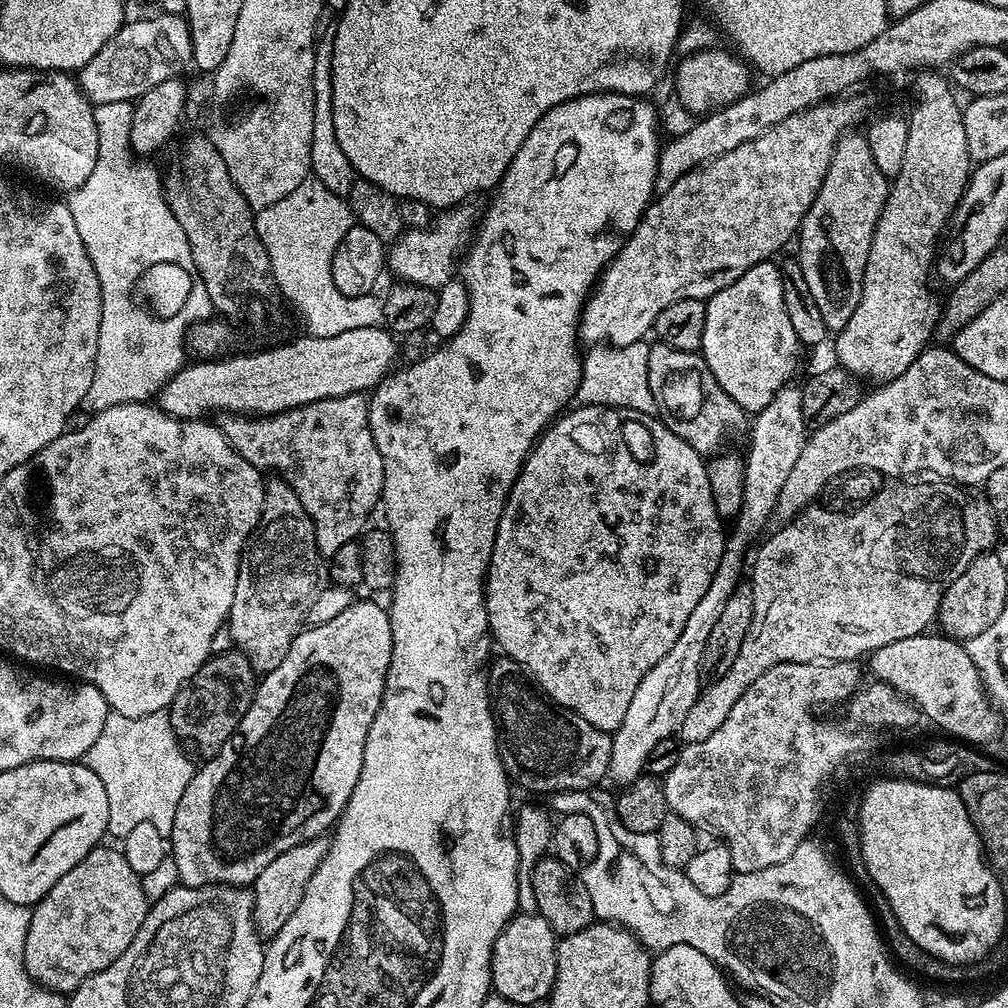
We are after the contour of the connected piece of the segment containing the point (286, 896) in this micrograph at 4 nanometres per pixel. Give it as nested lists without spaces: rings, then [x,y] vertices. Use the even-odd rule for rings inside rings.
[[[327,835],[315,836],[313,840],[302,842],[298,846],[290,846],[286,854],[278,854],[262,874],[250,885],[252,893],[252,917],[257,934],[261,938],[271,938],[286,926],[290,914],[298,910],[298,902],[302,902],[302,894],[306,894],[306,882],[314,878],[314,870],[322,862],[322,858],[328,853],[330,840]]]

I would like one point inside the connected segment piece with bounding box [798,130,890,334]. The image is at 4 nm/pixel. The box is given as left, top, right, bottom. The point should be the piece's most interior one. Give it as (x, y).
(835, 234)

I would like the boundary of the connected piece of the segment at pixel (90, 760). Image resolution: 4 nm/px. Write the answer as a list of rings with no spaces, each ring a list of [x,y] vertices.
[[[109,711],[102,734],[98,734],[94,746],[90,746],[86,763],[94,774],[98,774],[106,789],[106,802],[110,802],[108,832],[122,838],[138,826],[138,822],[150,822],[164,837],[172,835],[174,814],[190,778],[194,764],[183,752],[167,711],[146,714],[142,718],[126,718]]]

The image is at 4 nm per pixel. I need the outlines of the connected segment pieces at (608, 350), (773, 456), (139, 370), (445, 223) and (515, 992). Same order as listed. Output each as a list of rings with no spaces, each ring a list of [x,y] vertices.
[[[644,340],[622,347],[610,344],[591,345],[581,359],[575,401],[581,407],[606,405],[609,408],[630,408],[642,416],[655,415],[656,403],[649,386],[649,350],[649,343]]]
[[[786,386],[778,390],[778,394],[770,398],[770,406],[755,413],[752,437],[748,440],[748,456],[743,457],[744,501],[734,517],[736,529],[727,533],[718,570],[710,582],[710,587],[706,589],[706,594],[702,594],[698,606],[694,606],[690,618],[686,618],[686,626],[682,626],[678,642],[674,642],[674,646],[670,646],[669,652],[666,653],[666,658],[662,658],[662,662],[658,662],[658,666],[651,668],[646,678],[638,682],[638,690],[634,690],[634,699],[630,701],[622,726],[618,726],[615,732],[611,733],[612,749],[608,776],[617,786],[627,786],[639,776],[645,775],[647,768],[644,767],[648,764],[648,755],[663,740],[679,733],[686,713],[698,698],[702,687],[700,663],[702,650],[706,650],[706,638],[710,638],[710,629],[718,622],[730,594],[742,583],[743,576],[740,575],[743,572],[745,575],[750,549],[757,543],[756,535],[763,530],[768,518],[770,520],[773,517],[778,494],[782,494],[782,486],[786,486],[786,478],[790,478],[790,470],[794,470],[794,462],[798,462],[798,454],[802,454],[806,439],[802,392],[799,387],[792,387]]]
[[[123,100],[98,104],[95,109],[98,162],[94,162],[90,178],[86,178],[80,188],[75,188],[66,200],[70,214],[74,214],[78,234],[82,234],[86,254],[90,254],[90,262],[98,274],[102,294],[102,322],[98,326],[94,382],[90,382],[92,392],[86,390],[82,405],[88,414],[92,414],[92,396],[96,396],[96,404],[100,404],[100,384],[120,384],[121,404],[151,401],[165,382],[185,367],[184,336],[186,340],[193,326],[211,321],[214,316],[210,294],[206,294],[206,282],[202,282],[198,266],[194,266],[194,254],[190,254],[186,230],[178,226],[178,218],[174,218],[168,205],[166,188],[164,192],[160,185],[160,172],[148,165],[151,163],[137,159],[130,146],[133,105]]]
[[[465,202],[454,208],[445,208],[433,224],[425,228],[412,228],[401,232],[400,237],[390,245],[386,252],[386,268],[396,275],[397,281],[417,284],[439,290],[457,275],[458,265],[468,251],[478,227],[478,212]]]
[[[517,914],[494,942],[492,951],[492,987],[495,995],[522,1006],[547,1001],[556,981],[558,937],[539,914]]]

